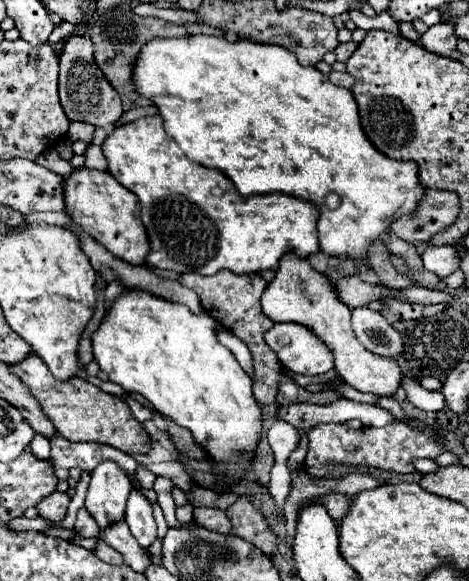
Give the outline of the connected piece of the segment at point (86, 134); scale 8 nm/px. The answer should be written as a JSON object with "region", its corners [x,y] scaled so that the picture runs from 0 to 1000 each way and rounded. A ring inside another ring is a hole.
{"region":[[[149,210],[149,224],[145,224],[145,234],[149,241],[183,241],[192,248],[196,241],[196,227],[200,227],[200,217],[196,213],[183,213],[183,210]]]}

